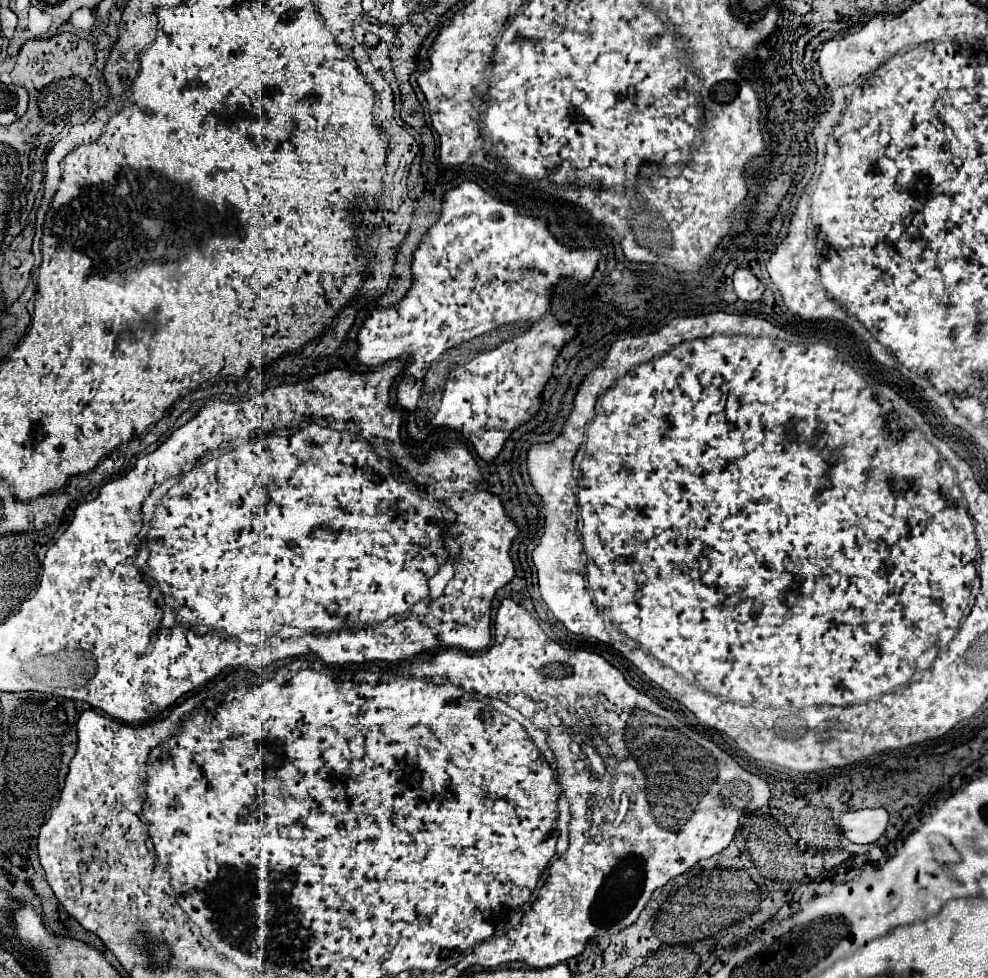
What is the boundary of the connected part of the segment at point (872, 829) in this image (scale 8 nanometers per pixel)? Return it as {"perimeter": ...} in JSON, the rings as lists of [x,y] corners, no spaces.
{"perimeter":[[[884,808],[872,810],[854,810],[844,812],[838,820],[842,834],[854,844],[872,844],[876,842],[888,824],[888,812]]]}

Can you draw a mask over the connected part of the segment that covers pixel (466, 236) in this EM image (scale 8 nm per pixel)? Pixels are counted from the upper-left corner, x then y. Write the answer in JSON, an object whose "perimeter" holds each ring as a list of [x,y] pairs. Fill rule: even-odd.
{"perimeter":[[[462,182],[460,186],[456,186],[454,190],[446,192],[442,198],[442,210],[440,210],[440,218],[428,228],[426,236],[422,238],[422,242],[418,244],[416,252],[414,252],[414,260],[412,260],[412,286],[406,292],[406,296],[386,308],[374,308],[366,318],[364,324],[358,332],[358,350],[354,354],[354,360],[362,366],[380,366],[386,364],[386,360],[406,360],[406,370],[408,374],[414,378],[414,384],[402,384],[398,390],[398,406],[408,410],[408,422],[406,422],[406,432],[412,440],[416,440],[418,444],[424,442],[424,434],[428,434],[428,430],[456,430],[460,432],[476,450],[476,454],[484,460],[484,462],[492,462],[500,450],[504,448],[504,442],[508,440],[508,436],[522,424],[530,422],[536,412],[540,410],[540,394],[544,392],[546,382],[552,378],[552,366],[560,354],[560,350],[564,348],[566,342],[570,342],[572,338],[578,336],[578,328],[576,326],[566,326],[564,322],[556,320],[556,316],[550,312],[550,294],[554,290],[554,286],[558,286],[564,278],[566,280],[576,280],[580,284],[588,284],[596,266],[600,260],[600,250],[596,248],[566,248],[562,246],[548,230],[548,220],[544,218],[534,218],[534,216],[522,216],[518,214],[518,210],[510,204],[504,204],[496,198],[492,198],[488,192],[484,192],[476,182]],[[516,322],[530,322],[530,328],[526,330],[498,330],[500,326],[512,326]]]}

